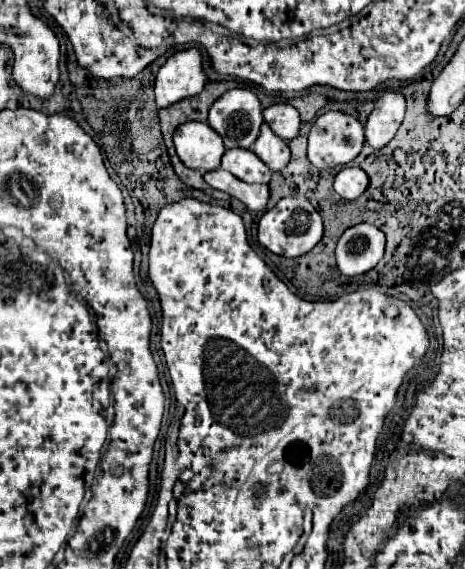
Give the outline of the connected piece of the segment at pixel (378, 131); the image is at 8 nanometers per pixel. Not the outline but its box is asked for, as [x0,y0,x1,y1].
[366,90,406,150]

